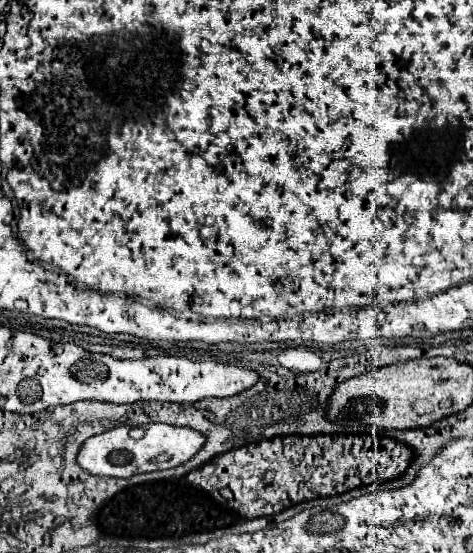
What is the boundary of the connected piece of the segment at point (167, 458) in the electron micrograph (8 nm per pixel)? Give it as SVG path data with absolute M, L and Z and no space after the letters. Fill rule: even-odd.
M151 422L145 426L145 436L139 440L133 440L129 436L129 430L131 426L119 426L103 434L91 436L87 442L83 442L79 450L79 456L77 456L79 466L95 476L131 478L133 474L141 474L141 472L175 468L191 460L191 456L195 456L195 452L199 452L199 448L203 448L205 444L203 434L195 432L193 428L185 428L185 426L169 426L169 424Z

